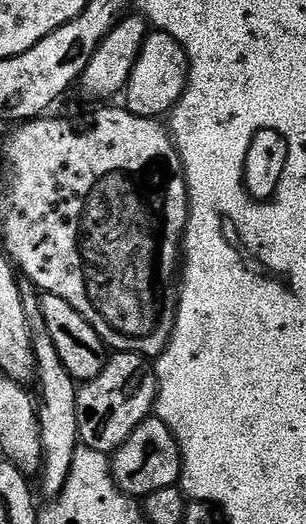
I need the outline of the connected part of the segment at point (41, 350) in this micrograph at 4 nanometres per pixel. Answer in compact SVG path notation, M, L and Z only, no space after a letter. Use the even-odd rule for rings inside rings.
M24 280L20 282L20 295L22 296L22 304L26 312L26 324L28 331L32 337L32 352L34 361L36 361L36 376L34 379L35 393L38 395L36 402L36 415L38 416L38 424L40 425L40 435L42 436L42 458L40 465L40 473L38 481L40 481L40 490L45 494L45 499L51 500L57 498L62 492L62 488L66 484L66 476L70 472L70 460L73 459L74 452L78 445L80 433L78 432L78 412L76 411L76 392L78 383L75 378L66 372L66 368L62 364L62 360L58 356L58 348L54 348L54 340L50 340L50 332L46 332L46 320L40 311L41 295L31 282Z

